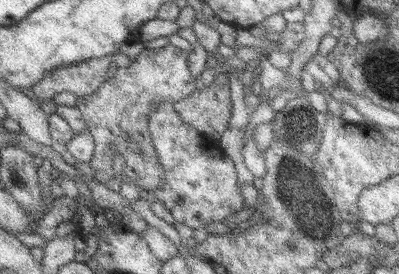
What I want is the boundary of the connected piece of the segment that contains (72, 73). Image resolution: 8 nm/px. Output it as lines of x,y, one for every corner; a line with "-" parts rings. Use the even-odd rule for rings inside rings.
115,53
103,58
93,58
83,63
60,67
49,71
31,90
39,102
49,101
62,92
73,93
77,98
92,94
107,80
111,64
127,68
132,64
129,57

